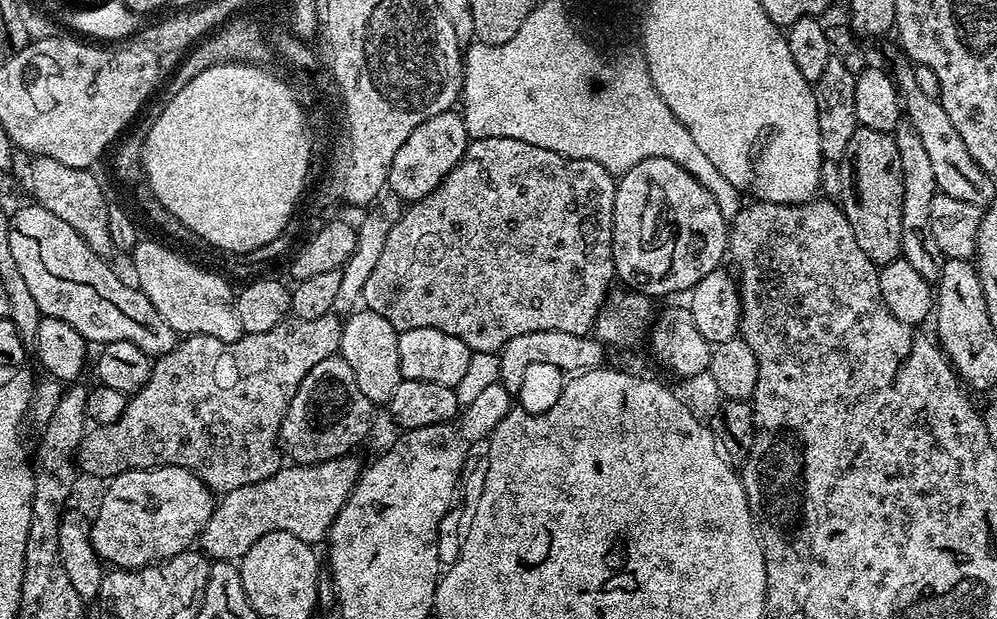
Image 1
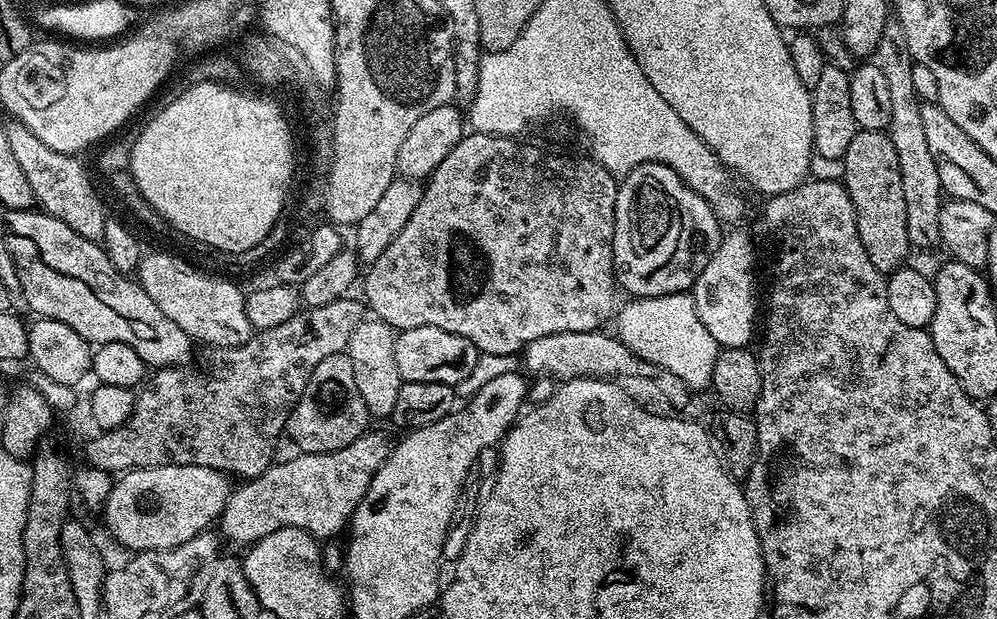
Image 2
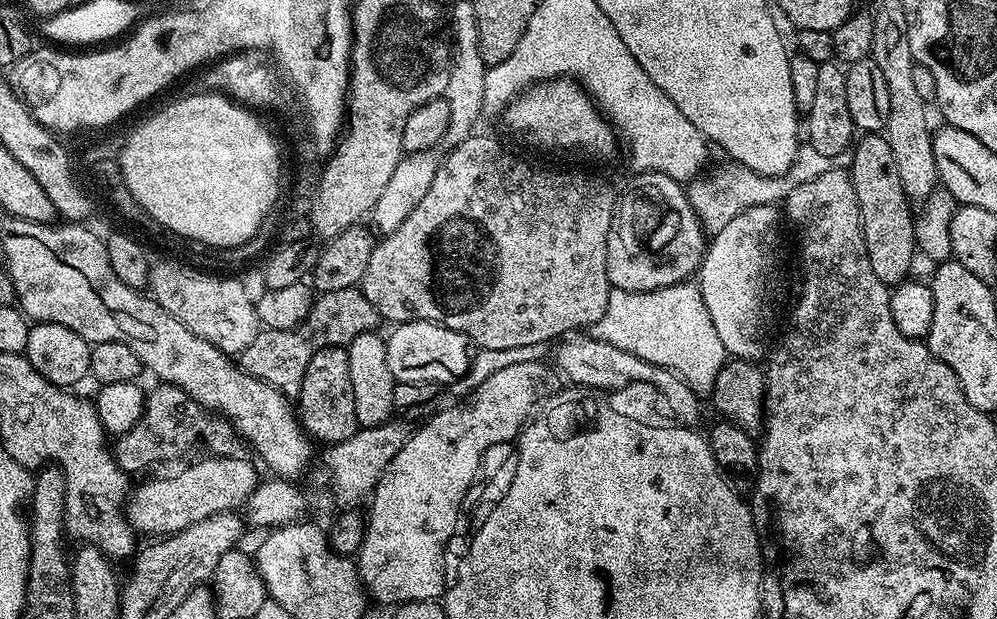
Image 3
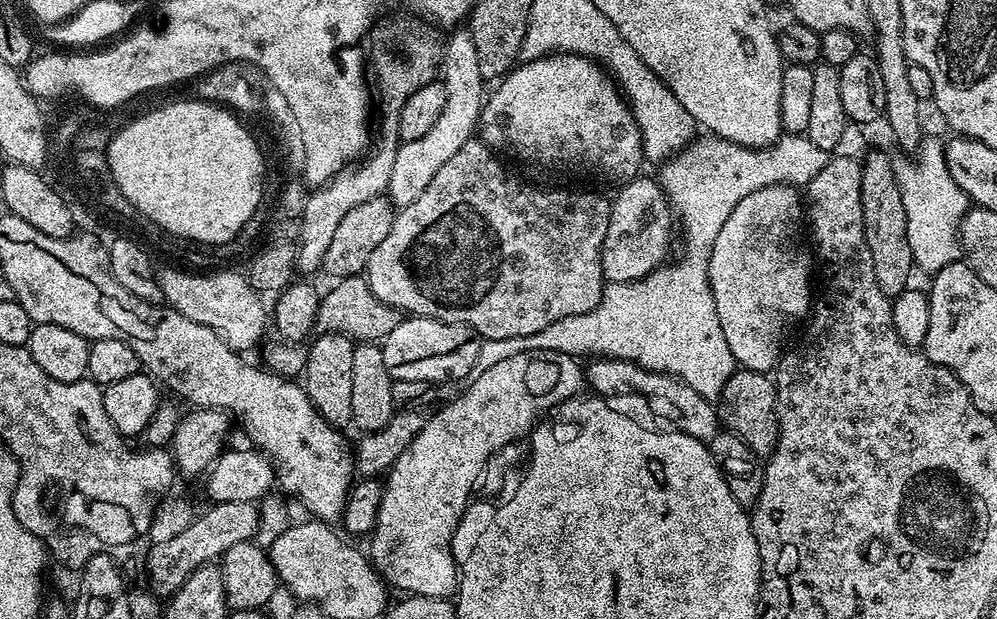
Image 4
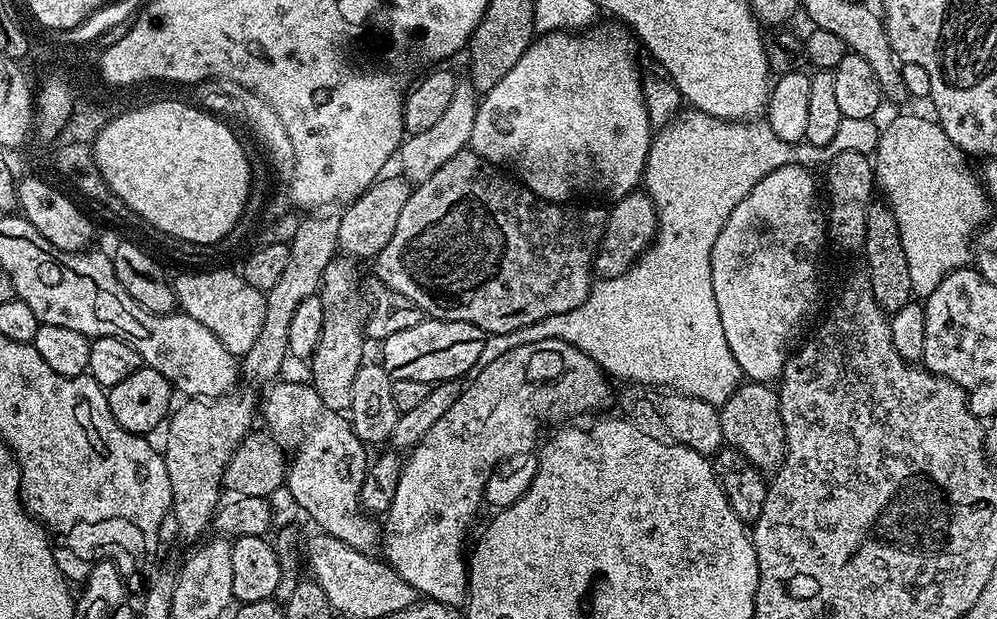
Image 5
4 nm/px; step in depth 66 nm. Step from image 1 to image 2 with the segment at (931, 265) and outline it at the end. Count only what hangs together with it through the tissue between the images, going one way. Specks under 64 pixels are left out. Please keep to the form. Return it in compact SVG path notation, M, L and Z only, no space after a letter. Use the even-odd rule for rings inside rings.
M890 18L886 22L886 30L882 30L882 42L878 42L874 62L882 74L886 74L886 83L890 89L890 126L887 133L898 154L898 170L902 170L902 198L906 198L906 234L909 245L913 249L937 247L940 244L938 214L942 189L922 127L922 101L914 90L914 61L899 20Z

